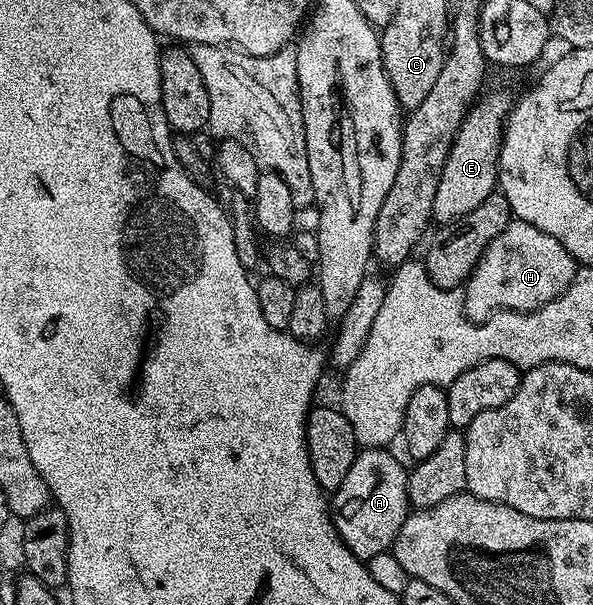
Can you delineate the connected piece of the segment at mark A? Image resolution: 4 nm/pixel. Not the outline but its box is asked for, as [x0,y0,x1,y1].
[331,447,411,562]

